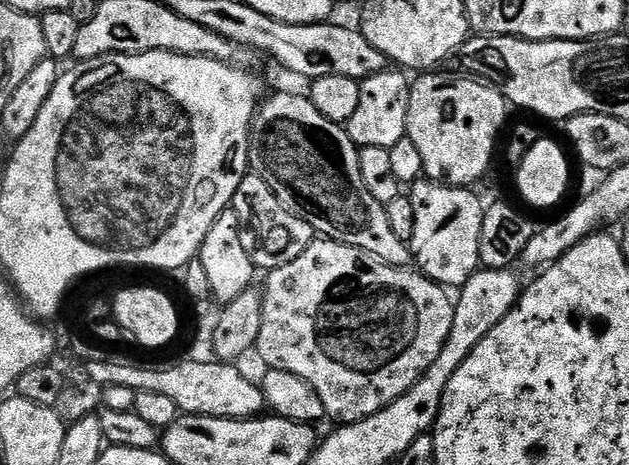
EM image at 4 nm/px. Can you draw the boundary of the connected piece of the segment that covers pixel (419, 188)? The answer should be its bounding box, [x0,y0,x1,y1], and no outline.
[408,180,484,288]

